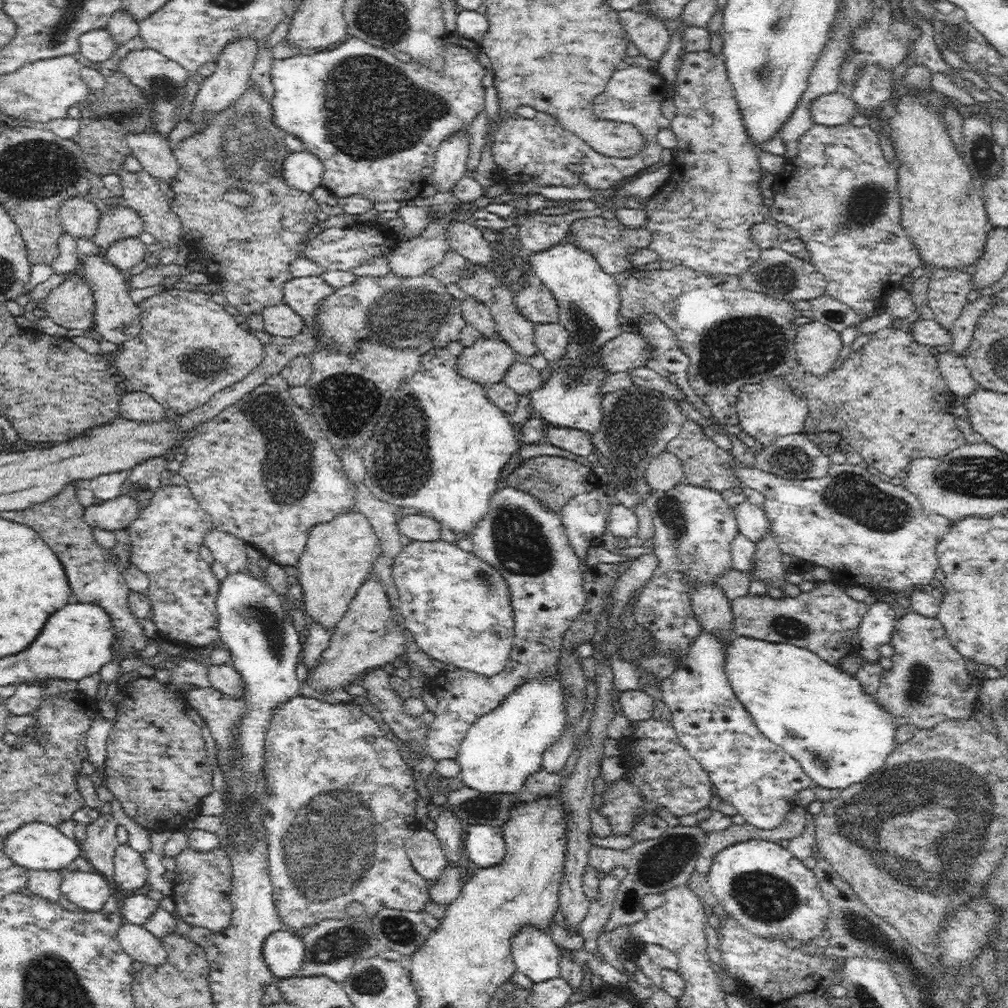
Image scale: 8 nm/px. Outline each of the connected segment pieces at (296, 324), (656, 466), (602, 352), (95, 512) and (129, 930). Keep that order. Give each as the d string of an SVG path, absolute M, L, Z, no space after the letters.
M286 303L266 307L262 310L265 330L272 336L293 337L301 332L305 318Z
M658 453L653 460L650 460L646 471L646 482L652 491L668 492L676 488L683 480L683 469L681 461L674 453Z
M624 331L598 350L598 365L608 374L634 370L650 360L650 349L640 331Z
M121 495L102 504L86 507L83 519L91 528L120 531L128 529L140 511L136 499Z
M125 922L117 934L122 949L132 958L150 966L162 966L167 961L167 951L161 940L143 925Z

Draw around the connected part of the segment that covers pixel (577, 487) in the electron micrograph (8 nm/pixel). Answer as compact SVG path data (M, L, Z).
M538 456L522 460L522 463L506 479L506 484L518 488L537 500L549 510L559 513L574 496L600 489L605 479L597 476L590 466L560 456Z

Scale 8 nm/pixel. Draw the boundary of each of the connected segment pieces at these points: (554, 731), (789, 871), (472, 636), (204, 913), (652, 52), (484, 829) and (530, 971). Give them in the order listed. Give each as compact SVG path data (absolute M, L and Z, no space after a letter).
M560 671L553 677L532 679L511 692L493 711L488 712L476 720L465 734L458 754L457 762L461 766L458 777L460 783L480 792L512 793L525 785L525 780L542 768L542 754L548 746L558 742L567 728L566 693L562 689Z
M752 839L732 844L714 856L706 875L714 898L725 912L737 920L744 929L758 934L758 937L813 943L813 940L821 936L827 928L830 907L822 897L822 889L818 887L818 879L814 876L813 870L808 869L804 861L796 858L792 852L778 843Z
M438 539L435 541L405 541L402 550L392 561L392 576L398 597L400 597L400 612L404 616L405 627L412 633L416 644L430 658L440 660L445 664L458 669L466 669L477 672L479 675L494 676L504 670L506 661L511 653L514 638L514 609L512 609L510 588L506 579L498 572L498 569L486 561L479 559L473 551L465 552L453 543Z
M220 846L210 852L200 852L193 848L184 848L176 859L176 870L172 880L171 898L175 902L175 910L190 926L198 926L211 932L222 932L226 930L231 923L232 903L231 903L231 886L232 886L232 867L228 852Z
M633 9L618 12L617 18L640 55L657 61L663 57L671 41L663 20L651 16L649 12L636 12Z
M477 824L466 826L466 829L465 850L478 868L493 867L502 862L505 855L503 827Z
M532 924L516 933L510 944L515 969L528 976L533 983L560 977L559 965L562 948L553 942L549 932L540 931Z

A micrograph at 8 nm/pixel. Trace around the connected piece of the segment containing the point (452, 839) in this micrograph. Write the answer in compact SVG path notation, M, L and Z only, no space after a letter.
M446 807L442 808L439 816L435 818L434 834L438 837L442 850L446 853L447 863L458 865L462 846L460 838L462 838L464 827L460 819Z

